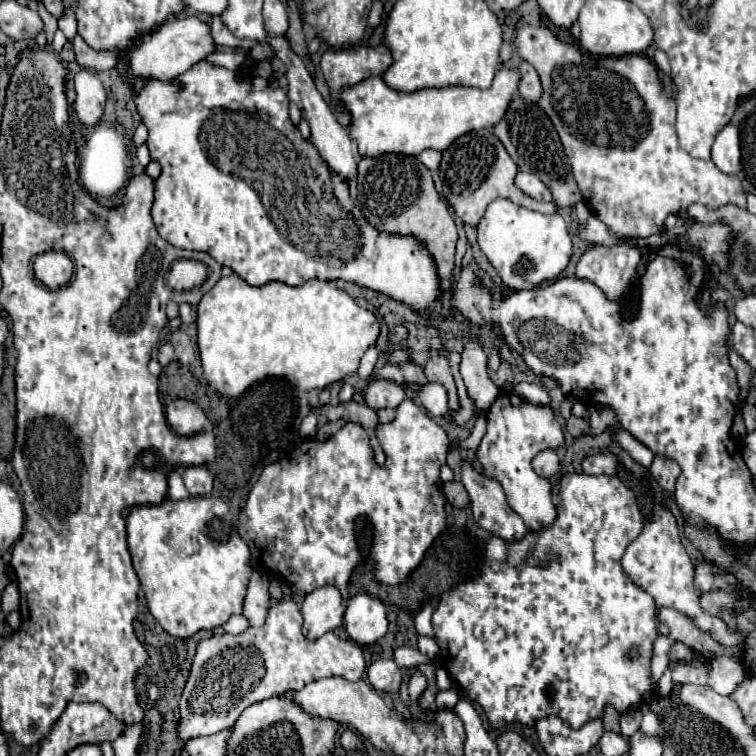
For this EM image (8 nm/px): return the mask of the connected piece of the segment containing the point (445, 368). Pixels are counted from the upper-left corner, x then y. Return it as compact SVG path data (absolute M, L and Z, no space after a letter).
M431 357L431 359L425 363L425 373L427 373L427 381L431 381L431 383L441 383L441 385L447 389L449 407L451 407L451 409L457 409L457 407L459 407L459 399L457 399L453 375L451 375L449 359L447 359L447 357Z

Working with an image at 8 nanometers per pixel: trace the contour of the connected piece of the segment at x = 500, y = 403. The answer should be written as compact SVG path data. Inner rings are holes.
M511 391L499 395L487 411L487 433L475 457L483 475L501 483L509 507L525 521L525 527L531 531L543 529L553 523L555 505L551 501L551 483L533 471L531 459L539 451L565 447L565 435L549 405L529 403Z

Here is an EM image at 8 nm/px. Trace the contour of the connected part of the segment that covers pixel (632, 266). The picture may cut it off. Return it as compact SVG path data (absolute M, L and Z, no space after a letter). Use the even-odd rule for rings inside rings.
M593 245L589 251L583 253L581 261L577 263L577 277L587 279L595 283L609 301L619 301L626 289L638 279L637 265L641 263L641 255L637 249L627 245L615 245L615 247L601 247Z

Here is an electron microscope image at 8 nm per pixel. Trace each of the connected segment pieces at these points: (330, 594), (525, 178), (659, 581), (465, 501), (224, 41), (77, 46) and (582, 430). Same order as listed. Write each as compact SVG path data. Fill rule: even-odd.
M333 585L311 591L301 605L301 613L305 619L303 633L309 639L317 639L323 633L333 631L335 627L341 627L345 613L341 591Z
M519 171L517 177L517 187L521 191L525 191L529 197L533 197L535 201L553 201L551 197L551 191L547 189L547 185L533 173L525 173L525 171Z
M655 505L653 521L643 527L643 531L639 533L639 537L635 541L629 543L629 547L621 559L621 565L623 565L623 571L631 577L631 581L635 585L643 587L651 597L655 597L655 603L659 609L673 607L673 609L693 617L701 629L711 631L713 637L719 639L721 643L743 645L741 635L731 633L721 619L703 613L703 609L699 607L699 595L695 593L695 587L693 587L695 567L679 541L679 529L677 529L677 521L675 521L673 513L669 509L665 509L663 505Z
M451 481L451 483L443 483L443 493L445 493L445 499L453 505L453 507L467 507L469 505L469 495L463 487L463 483L459 481Z
M213 17L213 41L219 47L245 47L241 45L241 39L237 39L233 33L229 33L229 29L223 25L221 17Z
M79 35L71 41L73 45L73 53L75 53L75 61L81 65L81 67L89 67L89 69L95 69L95 71L105 71L105 69L113 69L117 59L117 51L109 51L109 53L101 53L101 51L95 51L91 49Z
M565 421L565 429L573 439L579 439L589 433L589 421Z

